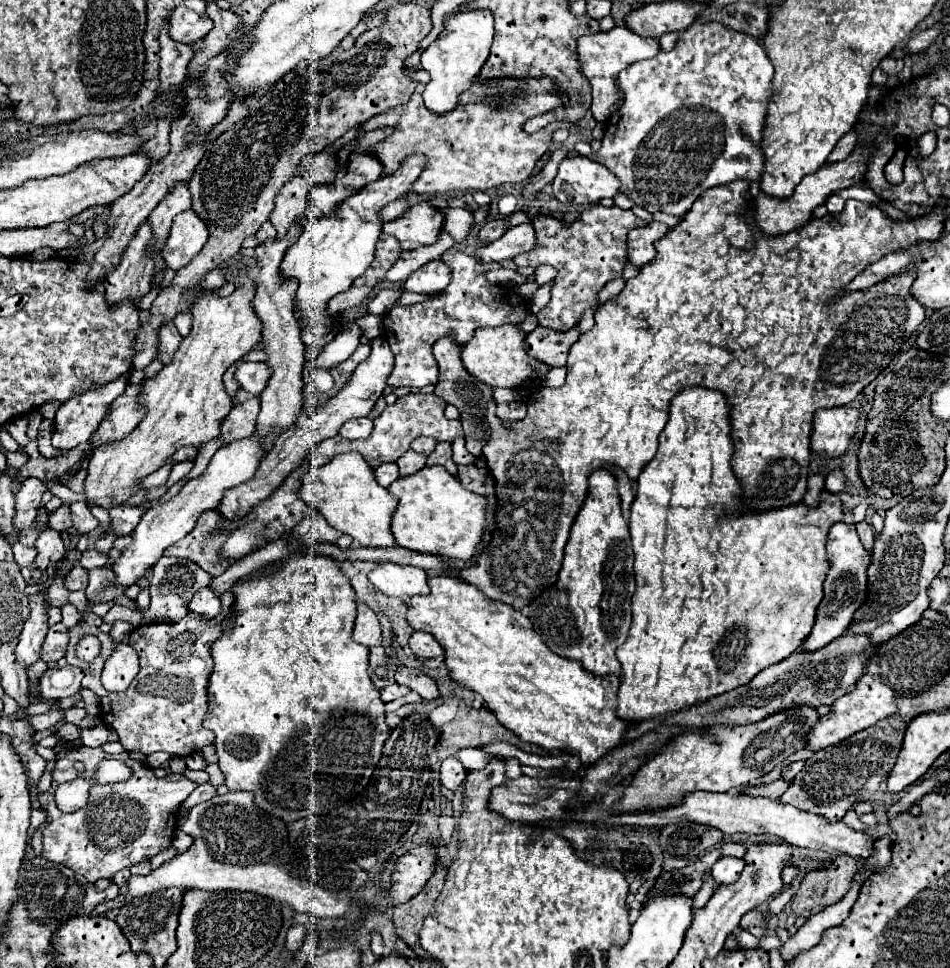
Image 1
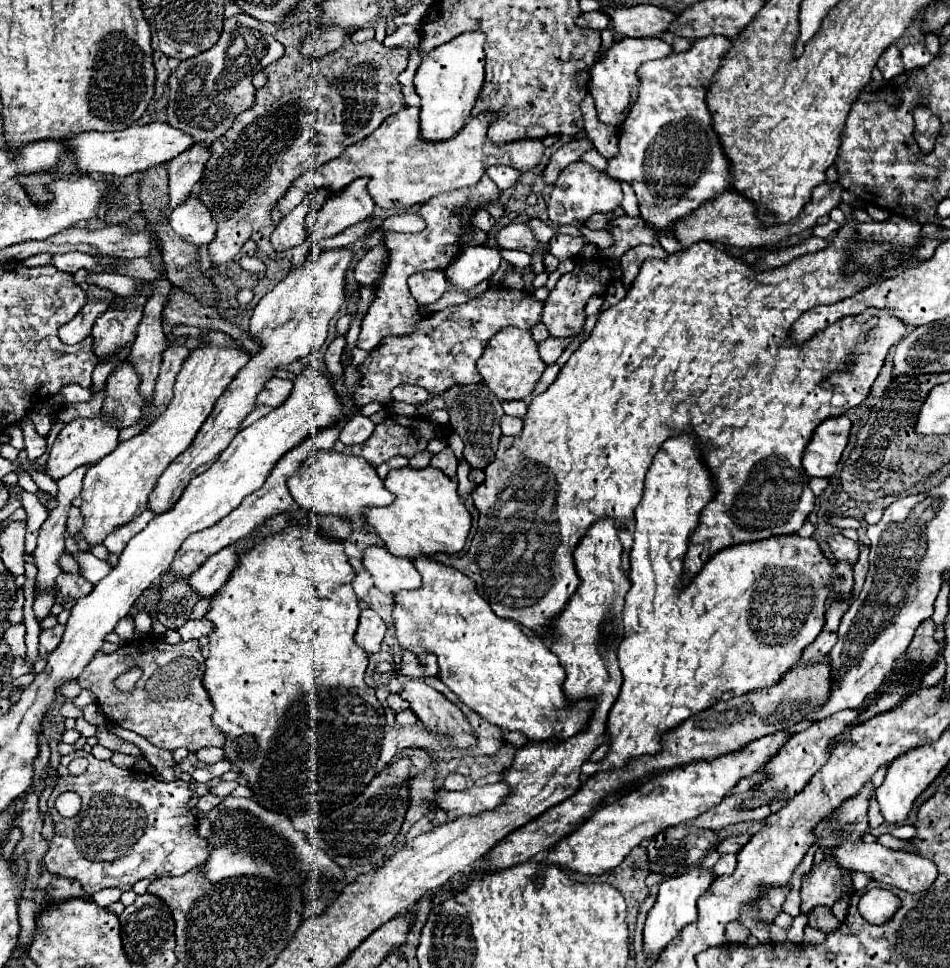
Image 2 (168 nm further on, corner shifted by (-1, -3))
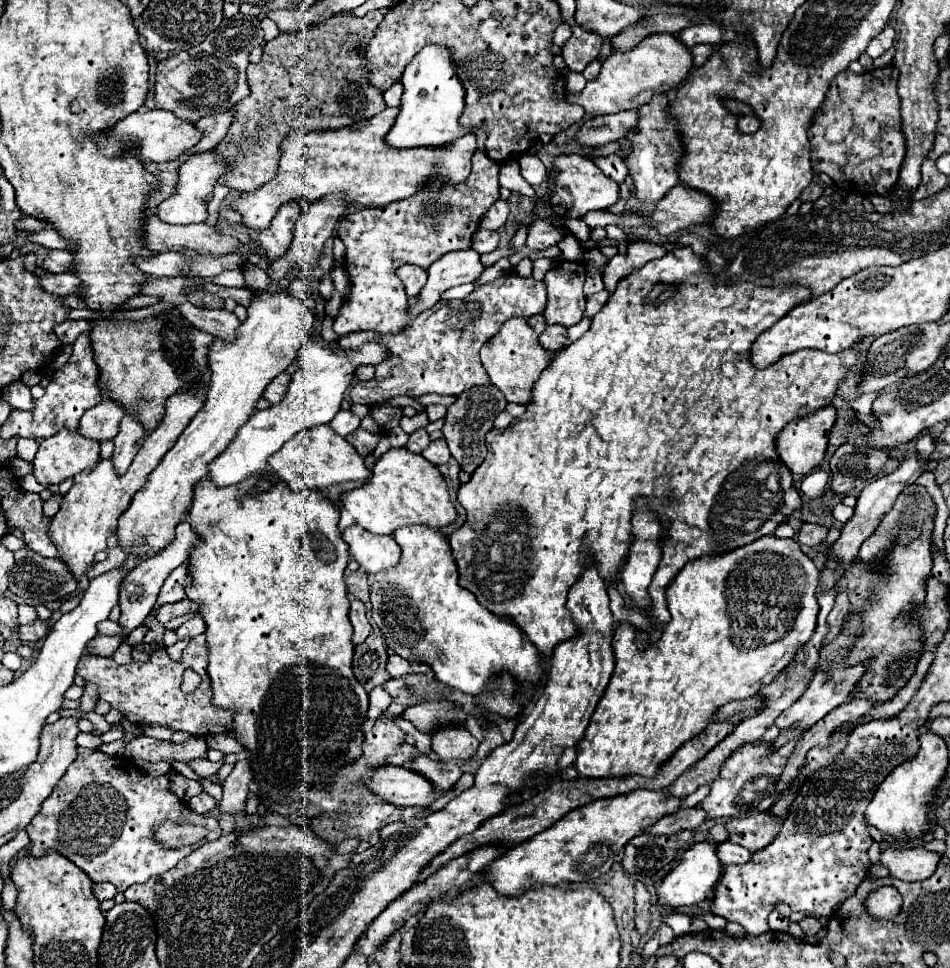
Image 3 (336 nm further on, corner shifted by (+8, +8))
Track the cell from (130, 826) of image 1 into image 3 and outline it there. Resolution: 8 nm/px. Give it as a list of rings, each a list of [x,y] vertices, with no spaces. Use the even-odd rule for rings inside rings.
[[[77,748],[75,762],[67,768],[65,776],[57,782],[55,790],[49,798],[43,800],[41,810],[35,814],[31,824],[25,828],[31,838],[31,856],[43,856],[47,850],[55,850],[69,858],[75,866],[79,866],[93,882],[111,882],[119,892],[125,892],[127,886],[135,882],[147,882],[151,876],[163,874],[173,868],[179,860],[185,858],[193,850],[207,842],[217,840],[223,835],[219,822],[215,818],[203,818],[189,810],[183,800],[171,792],[169,776],[147,776],[131,762],[119,756],[107,756],[99,750]],[[167,820],[175,824],[195,824],[207,828],[207,836],[203,840],[183,846],[183,848],[163,848],[163,844],[155,838],[155,828],[165,824]]]

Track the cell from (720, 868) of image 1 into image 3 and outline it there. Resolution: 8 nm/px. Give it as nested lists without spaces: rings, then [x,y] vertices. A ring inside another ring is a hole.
[[[729,840],[719,842],[715,852],[717,852],[717,858],[721,860],[721,864],[725,864],[725,866],[727,864],[745,864],[749,860],[749,856],[751,856],[751,852],[747,848],[739,846],[739,844],[733,844]]]

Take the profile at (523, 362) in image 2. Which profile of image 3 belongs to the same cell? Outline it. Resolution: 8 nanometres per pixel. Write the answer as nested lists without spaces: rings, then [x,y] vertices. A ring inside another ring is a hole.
[[[525,318],[507,320],[499,328],[499,332],[483,344],[479,354],[491,384],[495,384],[503,392],[507,402],[519,402],[519,404],[527,404],[531,400],[531,386],[551,360],[549,352],[539,344],[537,334],[529,328]]]

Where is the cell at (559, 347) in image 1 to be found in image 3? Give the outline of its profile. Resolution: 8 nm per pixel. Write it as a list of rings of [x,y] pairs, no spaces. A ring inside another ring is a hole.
[[[547,326],[545,332],[539,336],[539,342],[545,350],[561,350],[567,338],[565,326]]]

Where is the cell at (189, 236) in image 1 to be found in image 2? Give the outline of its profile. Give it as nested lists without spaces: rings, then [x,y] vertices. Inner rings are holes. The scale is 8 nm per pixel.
[[[190,193],[190,197],[184,203],[174,207],[168,221],[170,221],[170,227],[180,237],[196,245],[204,245],[212,241],[218,227],[214,223],[214,217],[210,215],[210,209],[200,201],[196,193]]]

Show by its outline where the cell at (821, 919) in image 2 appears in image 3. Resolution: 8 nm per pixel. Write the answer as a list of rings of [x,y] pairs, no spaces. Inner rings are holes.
[[[807,916],[807,918],[803,918],[801,922],[799,922],[799,926],[801,926],[801,930],[805,932],[805,934],[817,934],[823,926],[821,926],[821,922],[819,922],[819,918],[815,918],[815,916]]]

